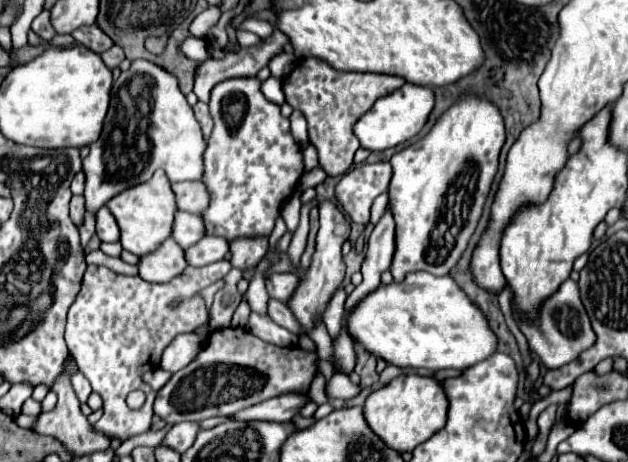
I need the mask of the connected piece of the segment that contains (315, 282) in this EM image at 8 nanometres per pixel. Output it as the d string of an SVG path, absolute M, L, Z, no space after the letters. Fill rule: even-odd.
M324 200L324 202L320 202L318 208L320 208L320 230L316 236L316 252L312 256L312 266L302 274L302 282L288 302L294 316L298 318L298 322L302 324L302 328L306 332L312 328L314 318L322 316L328 300L332 298L334 290L340 286L340 282L344 278L344 262L342 262L340 250L342 250L342 244L350 236L350 220L344 216L344 212L340 210L340 206L336 202Z

